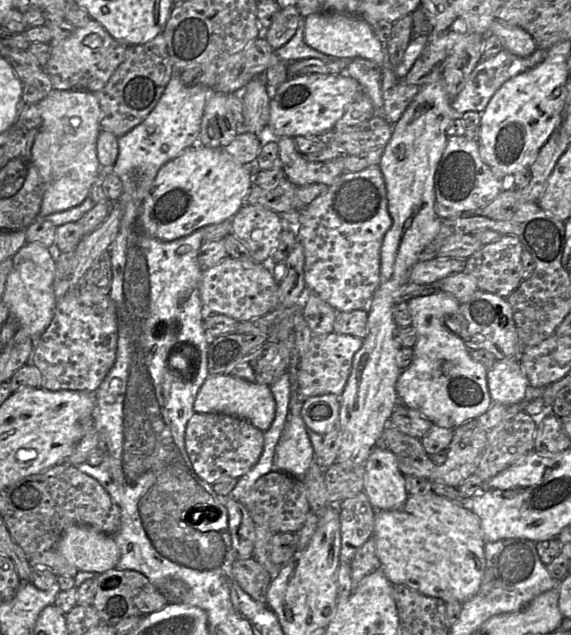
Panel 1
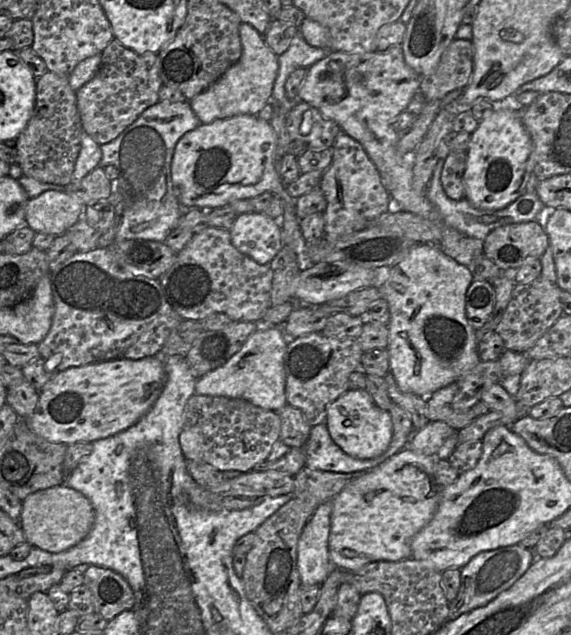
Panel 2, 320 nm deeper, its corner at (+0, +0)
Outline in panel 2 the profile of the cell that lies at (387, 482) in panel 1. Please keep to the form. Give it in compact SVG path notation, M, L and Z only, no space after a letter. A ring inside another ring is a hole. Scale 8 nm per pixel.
M366 389L347 390L327 408L324 419L333 441L348 455L372 459L382 455L393 436L391 414L377 407Z

